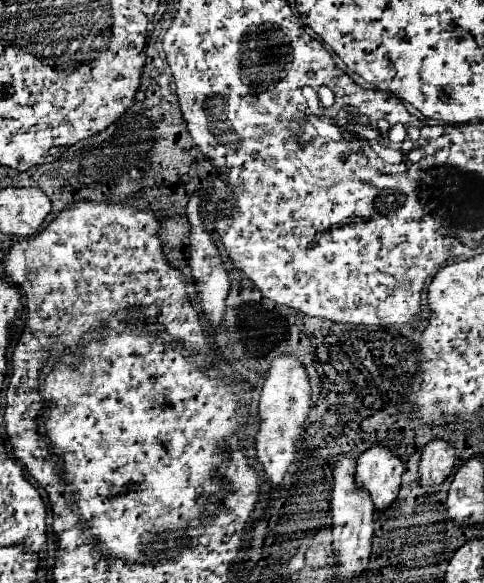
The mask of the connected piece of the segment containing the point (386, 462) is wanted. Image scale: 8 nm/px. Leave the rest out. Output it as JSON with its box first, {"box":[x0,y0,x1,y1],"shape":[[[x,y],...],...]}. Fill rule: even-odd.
{"box":[357,444,403,510],"shape":[[[375,444],[357,458],[357,482],[369,490],[377,510],[387,508],[399,492],[403,460],[385,444]]]}

